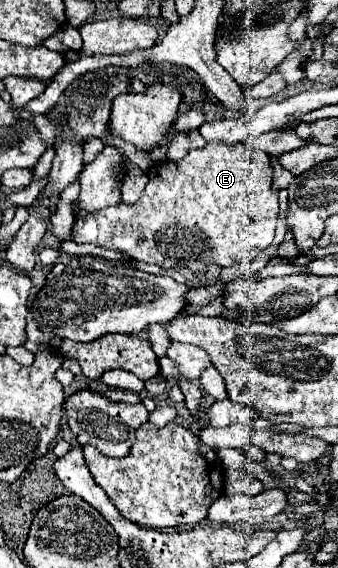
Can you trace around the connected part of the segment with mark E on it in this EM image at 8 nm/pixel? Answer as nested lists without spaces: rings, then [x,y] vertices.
[[[242,142],[234,146],[206,144],[202,150],[188,152],[182,160],[154,162],[146,176],[148,184],[138,202],[120,202],[100,212],[80,212],[72,226],[72,242],[92,242],[108,250],[124,252],[138,262],[158,264],[162,268],[188,268],[192,272],[204,272],[210,266],[228,268],[236,262],[250,262],[272,244],[280,208],[278,194],[272,190],[272,164],[266,152],[248,150]]]

